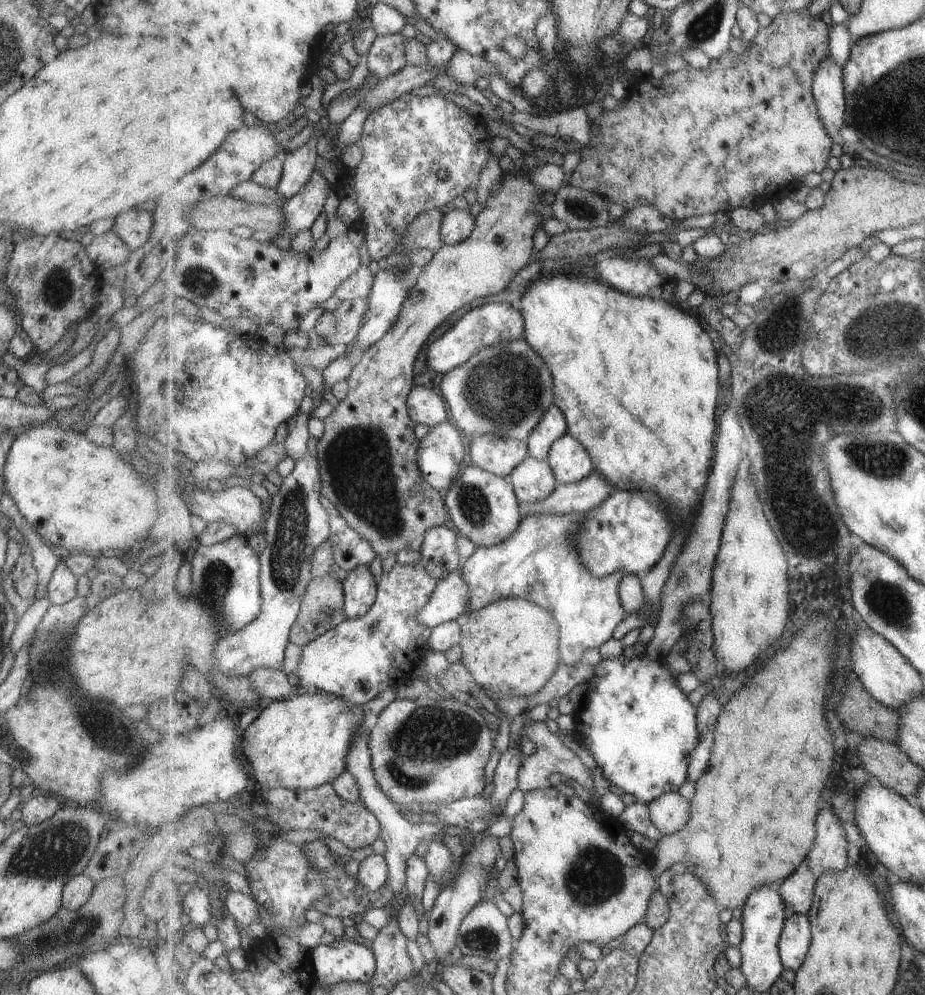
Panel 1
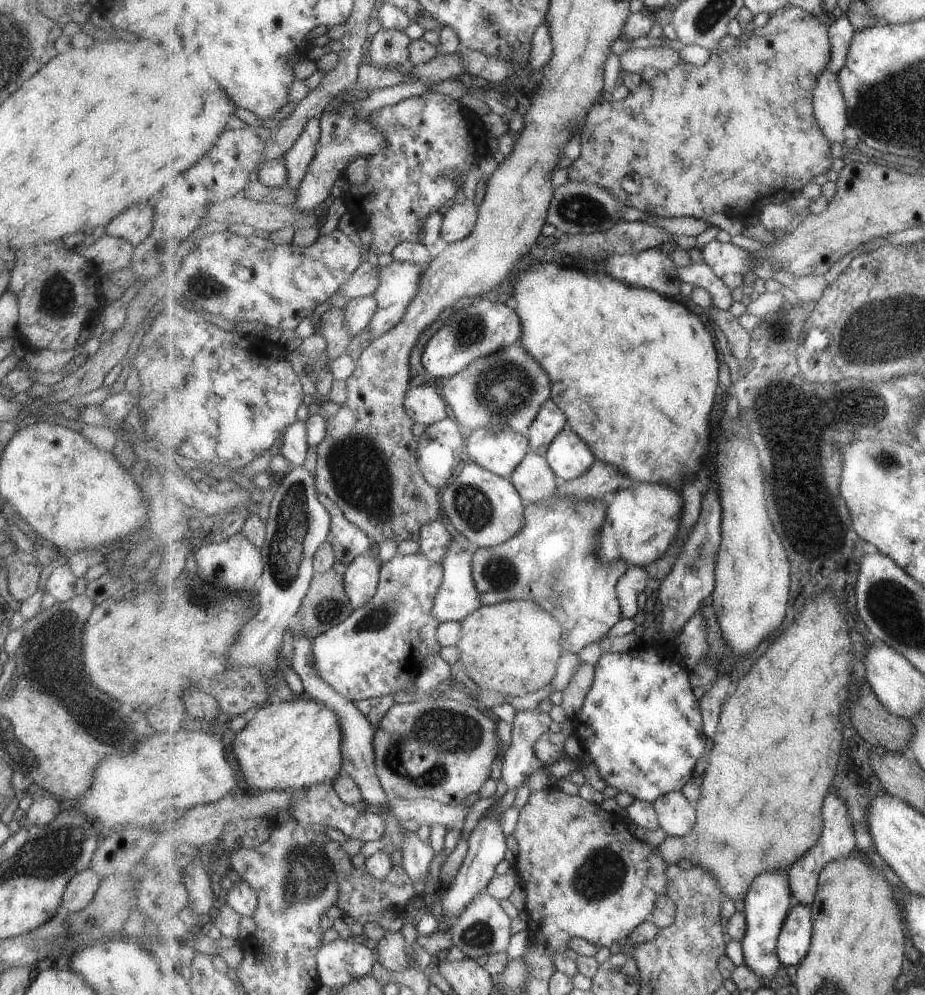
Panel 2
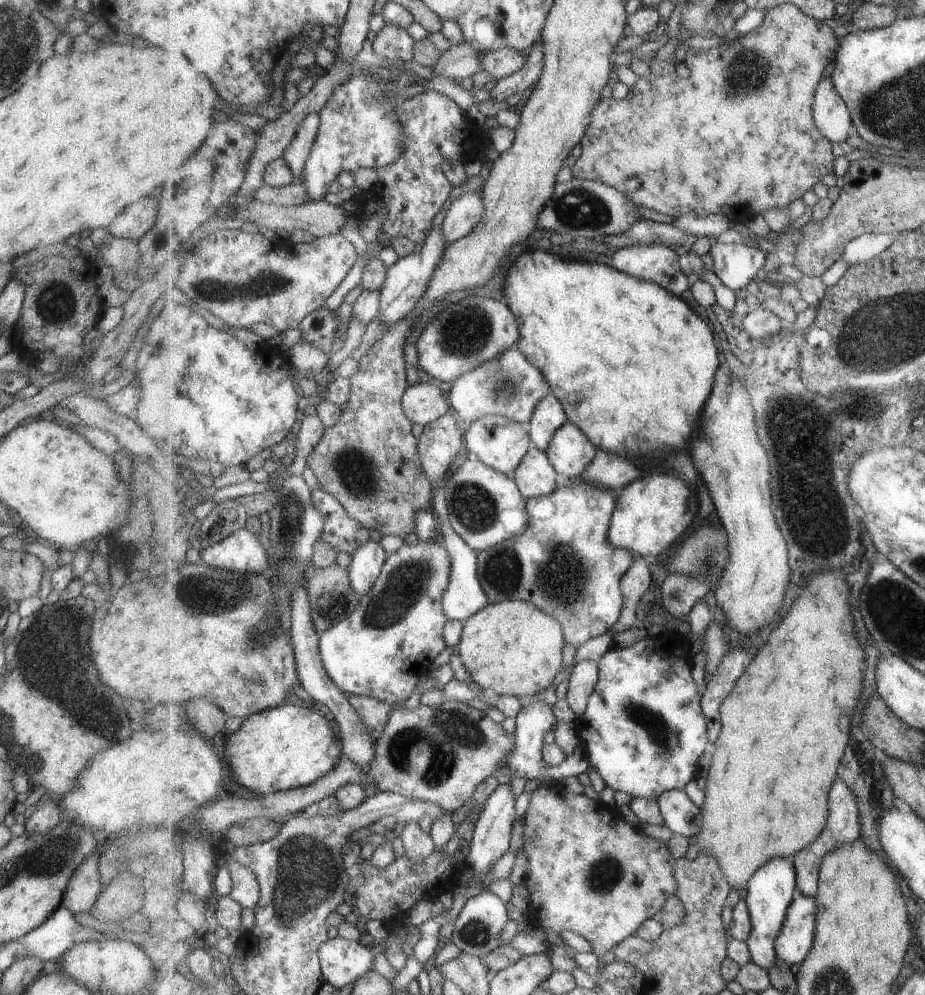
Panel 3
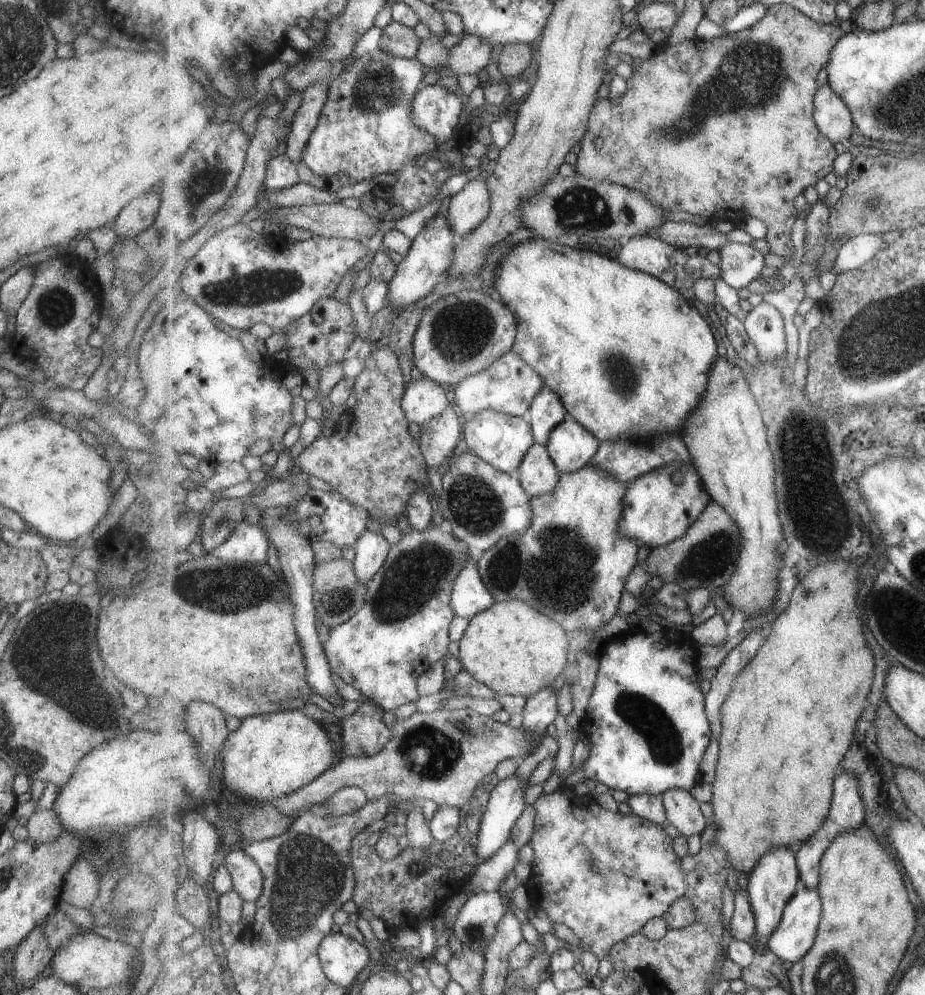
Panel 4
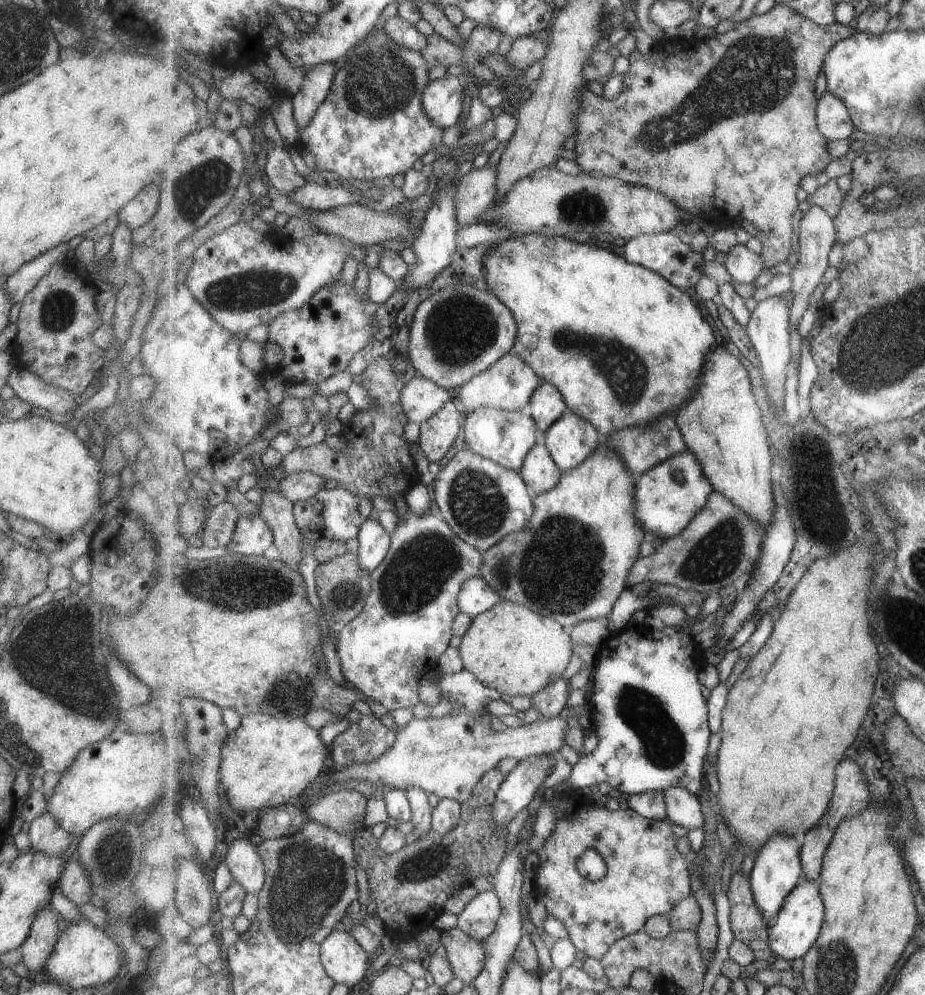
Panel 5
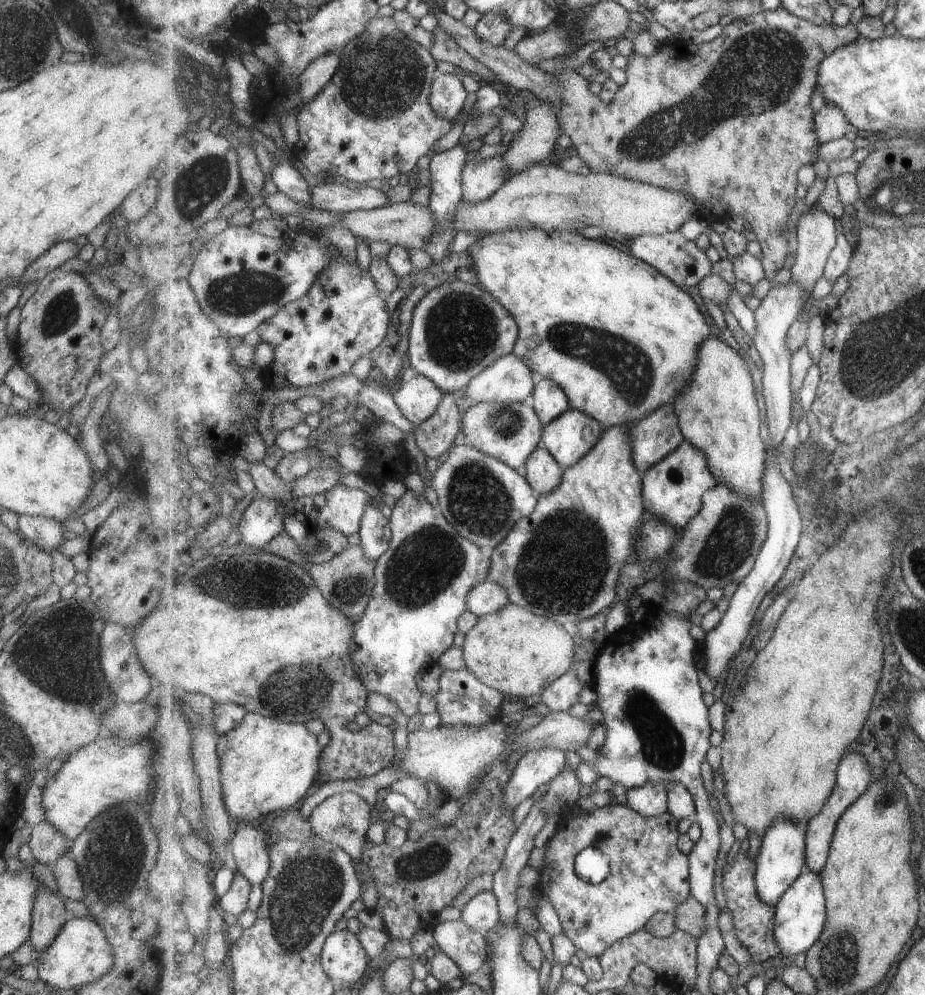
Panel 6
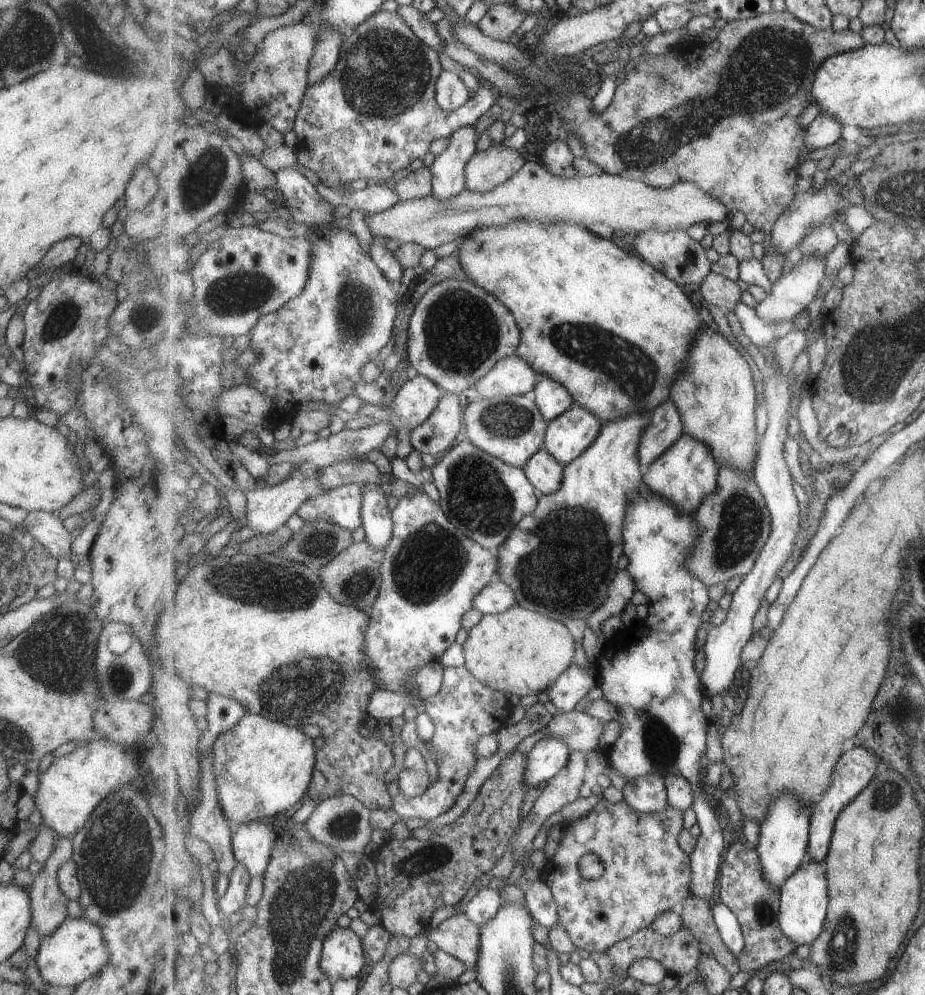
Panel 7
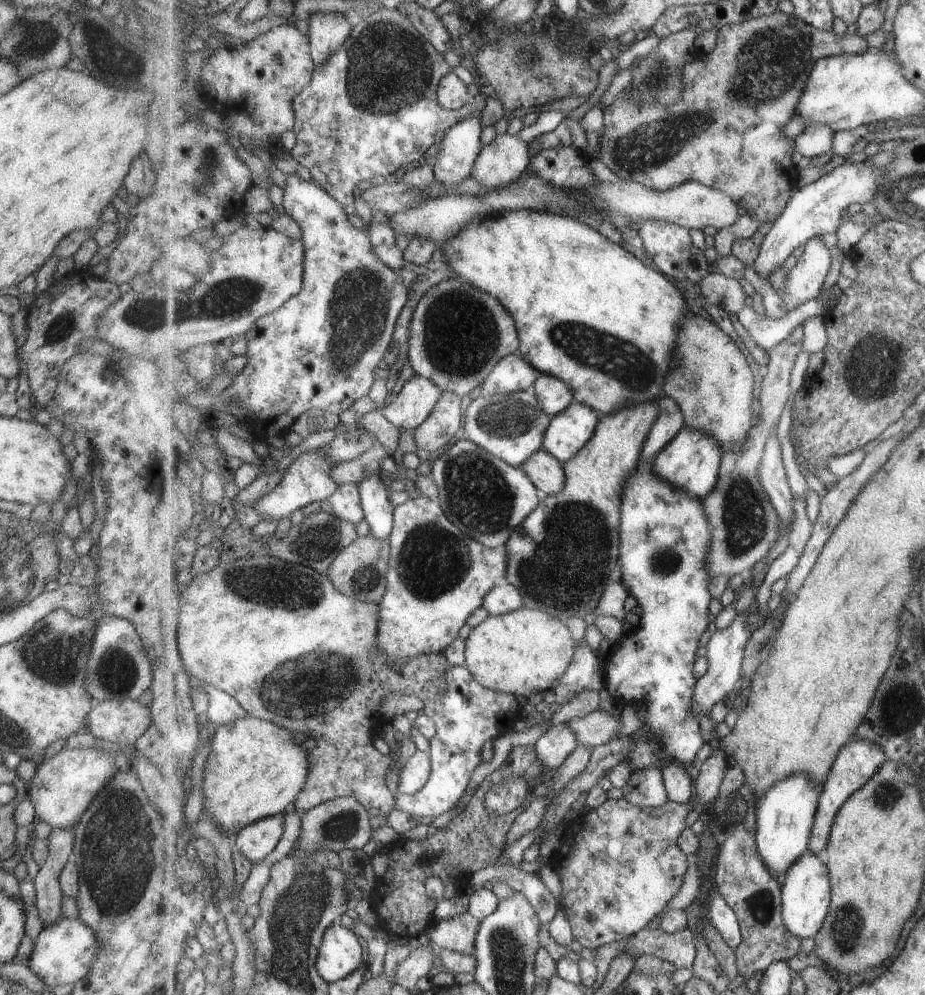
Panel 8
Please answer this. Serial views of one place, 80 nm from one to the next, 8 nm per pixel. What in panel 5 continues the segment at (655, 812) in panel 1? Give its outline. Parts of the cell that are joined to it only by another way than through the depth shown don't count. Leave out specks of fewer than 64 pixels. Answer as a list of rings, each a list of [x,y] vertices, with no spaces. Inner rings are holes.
[[[672,786],[665,792],[668,804],[668,817],[673,824],[690,828],[705,826],[706,818],[701,798],[687,788]]]

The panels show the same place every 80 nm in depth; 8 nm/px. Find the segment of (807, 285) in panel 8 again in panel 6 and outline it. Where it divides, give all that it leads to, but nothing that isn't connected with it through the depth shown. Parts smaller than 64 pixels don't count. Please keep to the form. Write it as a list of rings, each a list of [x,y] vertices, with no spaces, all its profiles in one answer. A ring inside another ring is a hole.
[[[793,281],[789,286],[777,286],[772,283],[772,288],[768,295],[755,311],[757,322],[757,332],[753,336],[756,349],[764,362],[763,368],[763,396],[767,404],[768,428],[772,437],[772,444],[779,448],[785,438],[785,432],[791,426],[791,402],[794,393],[792,392],[792,361],[793,350],[787,346],[789,330],[791,324],[795,322],[799,310],[803,304],[811,300],[803,292],[803,288],[797,286]],[[769,450],[768,465],[765,466],[764,492],[762,500],[768,513],[768,538],[763,544],[753,571],[742,581],[736,593],[730,600],[730,607],[722,616],[723,620],[712,631],[708,632],[706,642],[706,669],[708,675],[717,680],[727,674],[736,657],[742,652],[752,636],[751,624],[757,616],[761,602],[766,600],[775,586],[783,579],[787,568],[791,565],[799,547],[802,536],[802,517],[799,509],[799,500],[795,497],[788,475],[781,472],[777,466],[775,450]]]

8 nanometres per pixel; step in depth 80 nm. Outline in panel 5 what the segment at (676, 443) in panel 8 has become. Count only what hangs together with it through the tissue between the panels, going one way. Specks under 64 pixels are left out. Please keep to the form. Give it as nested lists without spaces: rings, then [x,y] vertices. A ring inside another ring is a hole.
[[[689,448],[671,458],[667,458],[644,475],[639,476],[636,480],[636,487],[636,517],[640,520],[640,525],[646,530],[648,536],[653,534],[655,538],[663,541],[683,532],[693,518],[703,510],[709,495],[715,491],[710,478],[704,473],[704,466],[700,458],[697,458],[697,455]],[[677,472],[682,474],[682,480],[675,478]]]

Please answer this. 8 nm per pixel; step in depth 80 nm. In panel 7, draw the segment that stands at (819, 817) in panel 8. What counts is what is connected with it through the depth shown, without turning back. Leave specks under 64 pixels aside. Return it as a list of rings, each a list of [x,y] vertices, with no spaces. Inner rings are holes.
[[[857,746],[846,748],[843,756],[837,762],[835,776],[833,776],[833,784],[829,786],[829,790],[825,792],[825,796],[820,799],[811,809],[810,838],[807,860],[813,862],[824,863],[829,856],[831,848],[831,840],[835,832],[837,820],[841,812],[859,797],[859,794],[871,784],[873,778],[876,778],[879,767],[879,756],[869,752],[865,746]]]

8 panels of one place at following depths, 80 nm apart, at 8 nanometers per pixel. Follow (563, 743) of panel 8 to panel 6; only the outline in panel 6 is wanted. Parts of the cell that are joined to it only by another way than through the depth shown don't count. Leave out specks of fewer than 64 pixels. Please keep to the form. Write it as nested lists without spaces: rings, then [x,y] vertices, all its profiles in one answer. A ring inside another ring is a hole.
[[[553,746],[525,753],[505,788],[505,808],[515,811],[541,784],[551,783],[568,767],[566,757],[565,751]]]

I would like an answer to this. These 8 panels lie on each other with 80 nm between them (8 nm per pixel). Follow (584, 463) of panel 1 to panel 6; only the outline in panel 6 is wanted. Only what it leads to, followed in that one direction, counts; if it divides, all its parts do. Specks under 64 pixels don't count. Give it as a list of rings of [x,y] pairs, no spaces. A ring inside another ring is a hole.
[[[570,409],[544,426],[542,445],[563,468],[571,468],[599,444],[604,426],[581,410]]]

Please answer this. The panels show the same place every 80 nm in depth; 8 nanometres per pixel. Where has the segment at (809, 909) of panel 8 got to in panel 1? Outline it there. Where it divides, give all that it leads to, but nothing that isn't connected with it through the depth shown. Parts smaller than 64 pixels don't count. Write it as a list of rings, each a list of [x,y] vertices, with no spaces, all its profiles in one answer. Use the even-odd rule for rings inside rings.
[[[809,913],[789,914],[779,943],[785,969],[798,971],[812,945],[812,920]]]

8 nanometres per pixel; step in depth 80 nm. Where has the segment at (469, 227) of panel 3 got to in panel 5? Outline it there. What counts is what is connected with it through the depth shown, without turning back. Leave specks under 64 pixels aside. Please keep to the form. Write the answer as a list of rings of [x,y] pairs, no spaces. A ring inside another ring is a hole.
[[[475,166],[468,173],[465,173],[459,182],[457,196],[457,214],[460,228],[470,224],[481,222],[481,215],[496,202],[498,193],[498,166],[484,166],[477,169]]]

